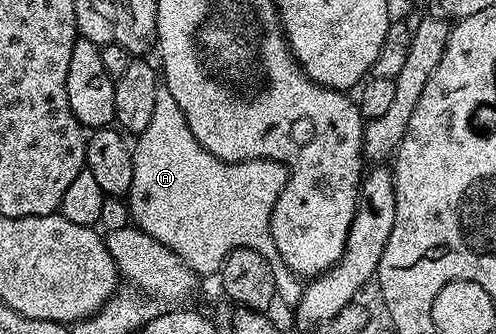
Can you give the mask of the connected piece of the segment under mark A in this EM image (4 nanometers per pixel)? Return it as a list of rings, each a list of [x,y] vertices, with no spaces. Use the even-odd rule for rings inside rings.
[[[166,87],[159,88],[157,103],[153,106],[153,119],[149,119],[149,127],[145,127],[145,131],[141,131],[133,141],[133,183],[129,194],[132,222],[141,231],[153,235],[153,239],[165,243],[165,247],[176,253],[183,264],[200,278],[210,273],[211,276],[218,274],[223,268],[223,260],[235,249],[257,251],[257,255],[265,255],[265,259],[269,259],[269,267],[273,267],[278,300],[284,301],[288,307],[298,305],[304,282],[297,279],[297,275],[280,259],[271,238],[271,213],[287,182],[287,166],[263,155],[235,159],[239,161],[222,161],[221,158],[219,153],[211,153],[197,143],[173,95],[169,95]]]

